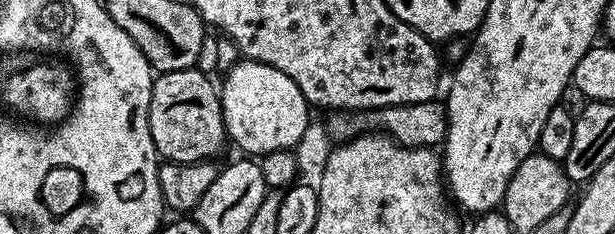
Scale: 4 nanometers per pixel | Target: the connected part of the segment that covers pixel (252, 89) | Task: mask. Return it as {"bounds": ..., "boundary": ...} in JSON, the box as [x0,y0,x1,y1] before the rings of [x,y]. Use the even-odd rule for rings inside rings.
{"bounds":[220,58,310,153],"boundary":[[[247,58],[235,64],[223,80],[220,105],[224,108],[224,130],[227,139],[244,151],[241,153],[295,149],[310,121],[310,105],[294,81],[286,78],[282,70],[274,70],[274,66]]]}

